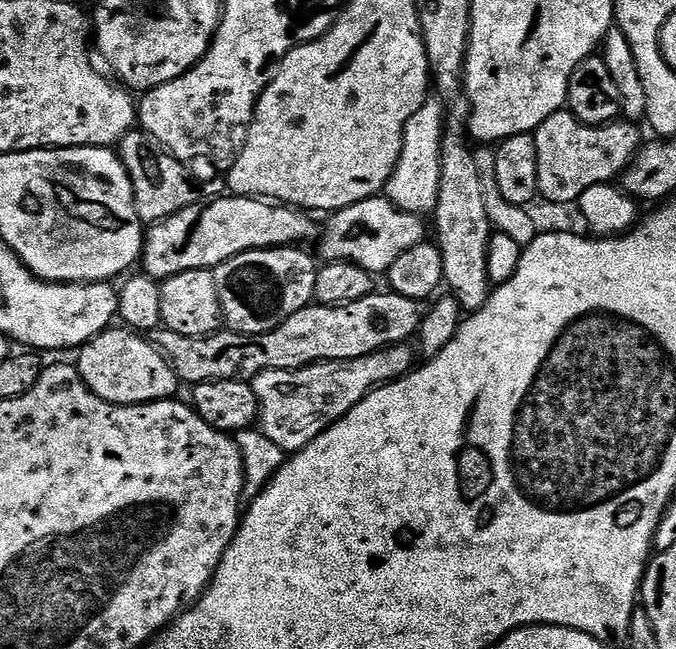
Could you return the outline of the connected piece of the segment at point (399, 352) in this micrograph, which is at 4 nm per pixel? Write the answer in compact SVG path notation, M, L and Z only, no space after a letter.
M407 343L393 344L357 360L326 360L323 364L307 364L295 370L259 372L250 380L252 393L256 395L259 431L286 454L300 451L373 388L391 384L413 371L414 364L408 361L412 352L408 347Z

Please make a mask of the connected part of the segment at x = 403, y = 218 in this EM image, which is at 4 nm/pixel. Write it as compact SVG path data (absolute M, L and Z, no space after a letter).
M383 195L372 196L369 200L358 202L354 206L339 208L331 213L322 224L319 233L319 255L325 261L345 260L351 264L362 266L362 270L373 274L384 274L406 250L414 250L414 246L425 243L424 220L412 212L404 212L394 206L391 200Z

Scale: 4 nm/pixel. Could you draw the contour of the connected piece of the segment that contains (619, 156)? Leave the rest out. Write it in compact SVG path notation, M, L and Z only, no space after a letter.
M567 110L546 118L534 133L538 146L539 195L552 204L575 205L590 186L607 185L615 176L617 179L640 149L642 137L636 128L639 127L632 122L583 124Z

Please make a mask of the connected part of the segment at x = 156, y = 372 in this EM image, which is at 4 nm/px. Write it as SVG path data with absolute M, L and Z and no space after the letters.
M113 326L106 329L79 349L75 357L76 369L93 394L111 404L152 404L156 400L167 400L175 397L178 381L174 370L162 358L162 354L154 347L151 339L137 334L123 326Z

